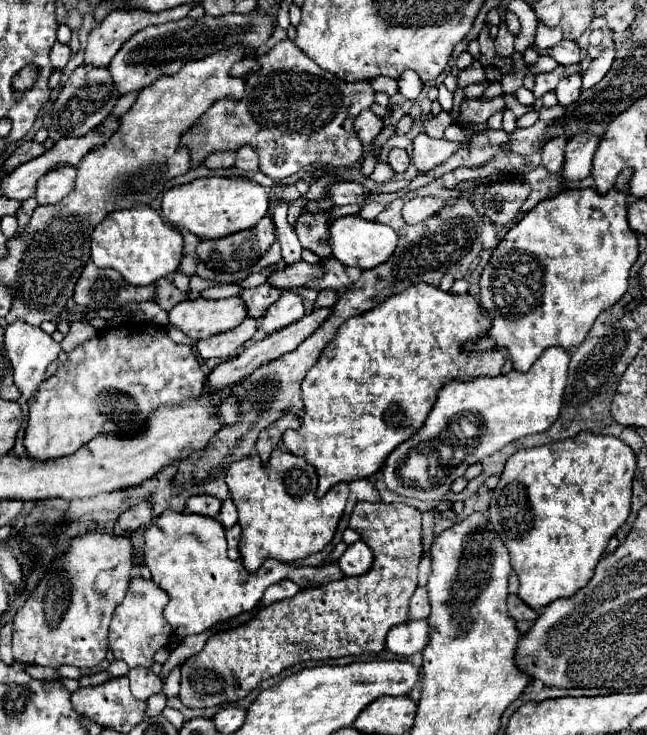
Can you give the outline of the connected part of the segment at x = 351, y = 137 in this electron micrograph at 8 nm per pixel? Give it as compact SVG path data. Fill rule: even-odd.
M290 39L276 43L262 57L234 63L230 75L246 79L244 95L240 99L224 97L220 101L214 101L204 117L194 123L194 129L186 129L182 133L182 147L190 149L192 169L200 167L204 159L216 151L236 151L244 145L252 147L258 153L260 171L272 179L286 179L318 161L328 167L352 167L364 157L364 145L354 131L354 119L360 111L370 109L374 103L374 89L368 81L340 81L338 77L310 61L310 57L306 57Z

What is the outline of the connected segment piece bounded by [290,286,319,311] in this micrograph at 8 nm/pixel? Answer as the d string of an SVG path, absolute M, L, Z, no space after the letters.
M303 286L293 287L290 290L294 291L295 293L298 293L302 297L303 304L305 305L305 309L307 311L313 310L314 303L316 303L316 297L318 297L319 294L318 291Z

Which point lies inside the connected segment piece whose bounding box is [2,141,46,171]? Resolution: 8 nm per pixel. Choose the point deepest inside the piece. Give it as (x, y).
(28, 150)

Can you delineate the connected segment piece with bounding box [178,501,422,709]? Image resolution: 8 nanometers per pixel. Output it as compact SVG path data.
M360 501L350 517L350 527L356 529L362 539L368 539L368 547L374 553L374 565L366 575L344 577L340 581L330 581L320 587L302 589L292 599L284 599L262 607L248 623L220 631L214 635L204 649L182 665L180 681L180 701L186 707L214 707L222 703L234 703L244 699L260 681L278 675L282 669L292 667L302 661L322 661L328 657L344 655L370 655L380 653L386 647L386 635L396 623L408 621L410 597L418 587L416 569L422 557L422 515L418 509L404 503L364 503Z

